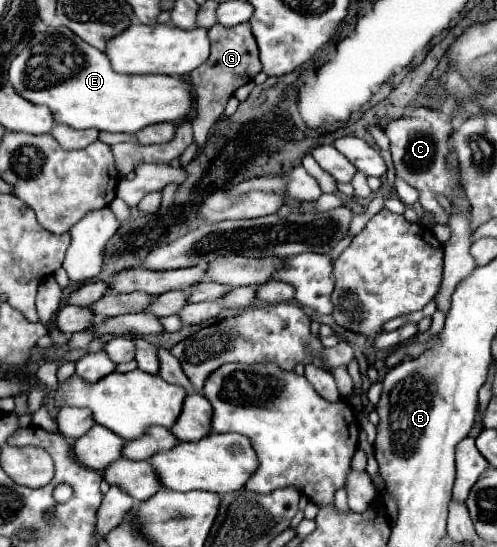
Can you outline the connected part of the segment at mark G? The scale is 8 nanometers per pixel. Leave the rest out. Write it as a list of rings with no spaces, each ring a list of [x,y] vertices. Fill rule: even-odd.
[[[247,22],[231,26],[231,28],[215,24],[209,28],[209,40],[211,40],[209,60],[189,74],[191,84],[195,88],[195,106],[197,106],[197,116],[191,122],[195,138],[197,138],[197,150],[201,150],[201,146],[207,142],[209,128],[223,114],[225,104],[233,96],[233,92],[239,86],[251,82],[261,72],[257,44],[255,44],[255,38],[253,38]]]

